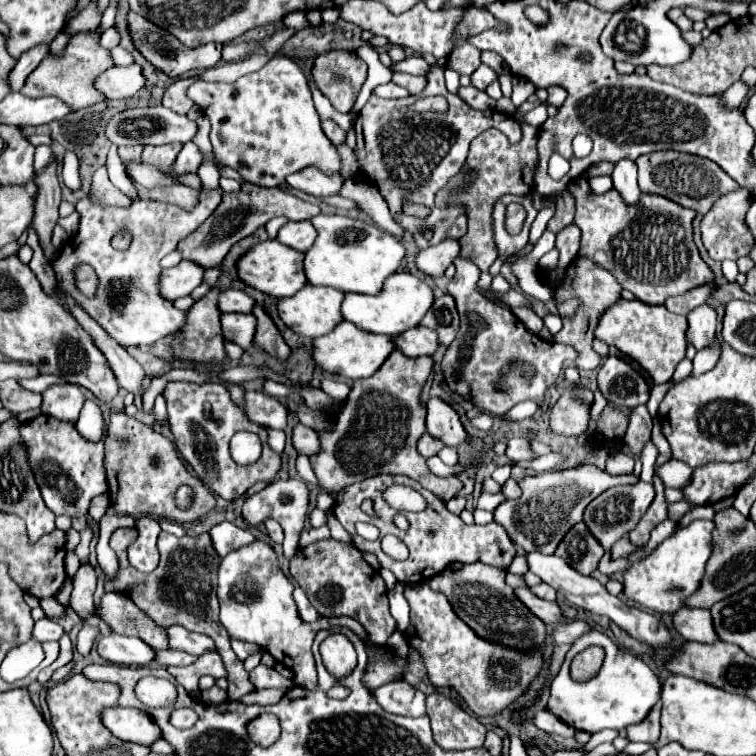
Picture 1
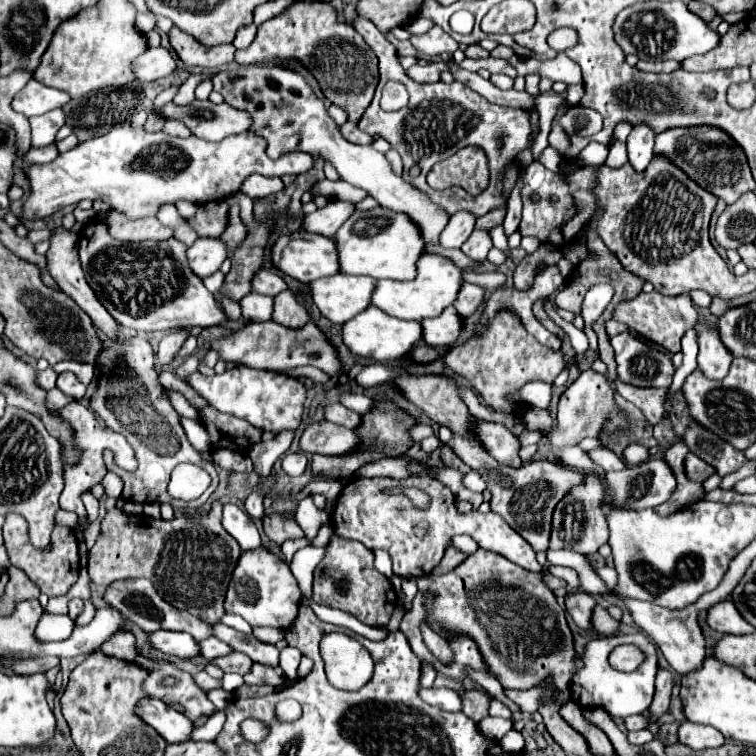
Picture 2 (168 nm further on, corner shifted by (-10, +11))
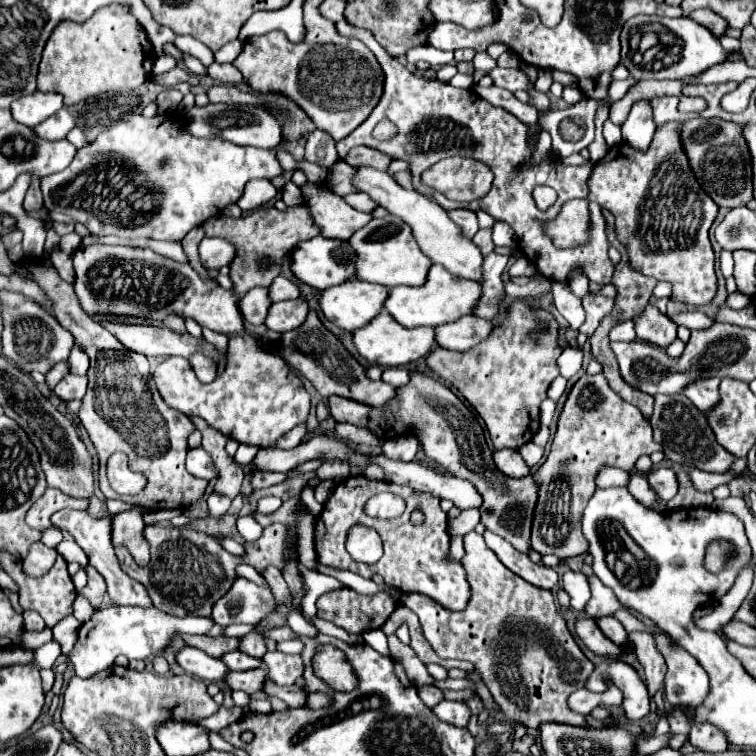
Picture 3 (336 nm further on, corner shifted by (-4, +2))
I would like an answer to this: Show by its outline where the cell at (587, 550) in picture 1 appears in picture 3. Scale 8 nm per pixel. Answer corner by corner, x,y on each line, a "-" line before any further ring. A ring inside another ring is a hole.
584,374
572,386
572,390
566,398
566,404
558,418
558,430
556,430
550,454
548,454
546,462
536,472
536,478
540,478
542,488
540,488
540,504
536,506
536,518
532,524
532,548
536,552
540,552
542,556
556,554
560,560
586,554
588,540
582,534
582,512
596,488
594,478
598,474
598,468
602,464
610,464
610,466
618,466
618,468
630,472
642,454
650,456
652,452
660,452
660,450
662,450
662,446
654,442
652,428
648,422
644,422
640,410
636,410
636,406
624,402
616,392
612,392
612,388
608,386
608,382
604,380
602,374
596,374
596,376

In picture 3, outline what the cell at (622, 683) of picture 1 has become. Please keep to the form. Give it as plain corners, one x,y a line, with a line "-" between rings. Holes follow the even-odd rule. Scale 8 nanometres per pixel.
604,660
594,668
590,678
586,680
586,690
602,694
606,690
604,680
600,678
602,674
608,674
612,682
622,690
624,694
622,708
628,720
640,720
650,712
650,696
646,684
630,664
622,660

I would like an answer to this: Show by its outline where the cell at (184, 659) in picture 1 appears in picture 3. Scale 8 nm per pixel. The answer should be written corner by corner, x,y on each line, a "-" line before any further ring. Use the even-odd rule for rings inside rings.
238,650
228,652
228,654
222,654
220,660
222,660
230,670
250,670
250,668
258,668
258,666
262,666
262,660
248,658
246,654
240,654

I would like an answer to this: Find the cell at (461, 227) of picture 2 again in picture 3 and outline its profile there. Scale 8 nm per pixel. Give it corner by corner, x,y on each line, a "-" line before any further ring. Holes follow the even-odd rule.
450,210
448,216
450,216
452,222
456,222
462,228
462,234
466,238
472,238
478,232
476,212
472,212
472,210

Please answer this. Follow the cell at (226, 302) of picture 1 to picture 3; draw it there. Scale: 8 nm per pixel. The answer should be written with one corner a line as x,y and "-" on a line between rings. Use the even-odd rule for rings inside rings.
278,276
270,286
268,286
268,294
270,294
270,300
276,302
276,300
292,300
296,298
300,292
298,292
298,286
282,276

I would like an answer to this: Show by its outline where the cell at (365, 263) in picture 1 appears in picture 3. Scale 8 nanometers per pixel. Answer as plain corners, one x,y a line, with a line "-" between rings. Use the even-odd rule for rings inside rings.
390,214
380,220
374,218
364,228
356,230
348,238
348,244
356,254
356,278
382,284
386,288
400,284
422,286
428,274
428,266
432,266
432,262
420,252
416,240
412,238
412,232
408,230
408,224
400,222
400,218
392,218

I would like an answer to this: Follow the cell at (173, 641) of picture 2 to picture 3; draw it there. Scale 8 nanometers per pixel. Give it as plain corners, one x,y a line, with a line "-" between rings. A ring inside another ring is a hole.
184,646
180,650
176,650
176,662
184,668
184,672
196,676
196,678
204,678
204,680
224,680
224,674
228,672
228,668
224,666
224,662
204,654
202,650

